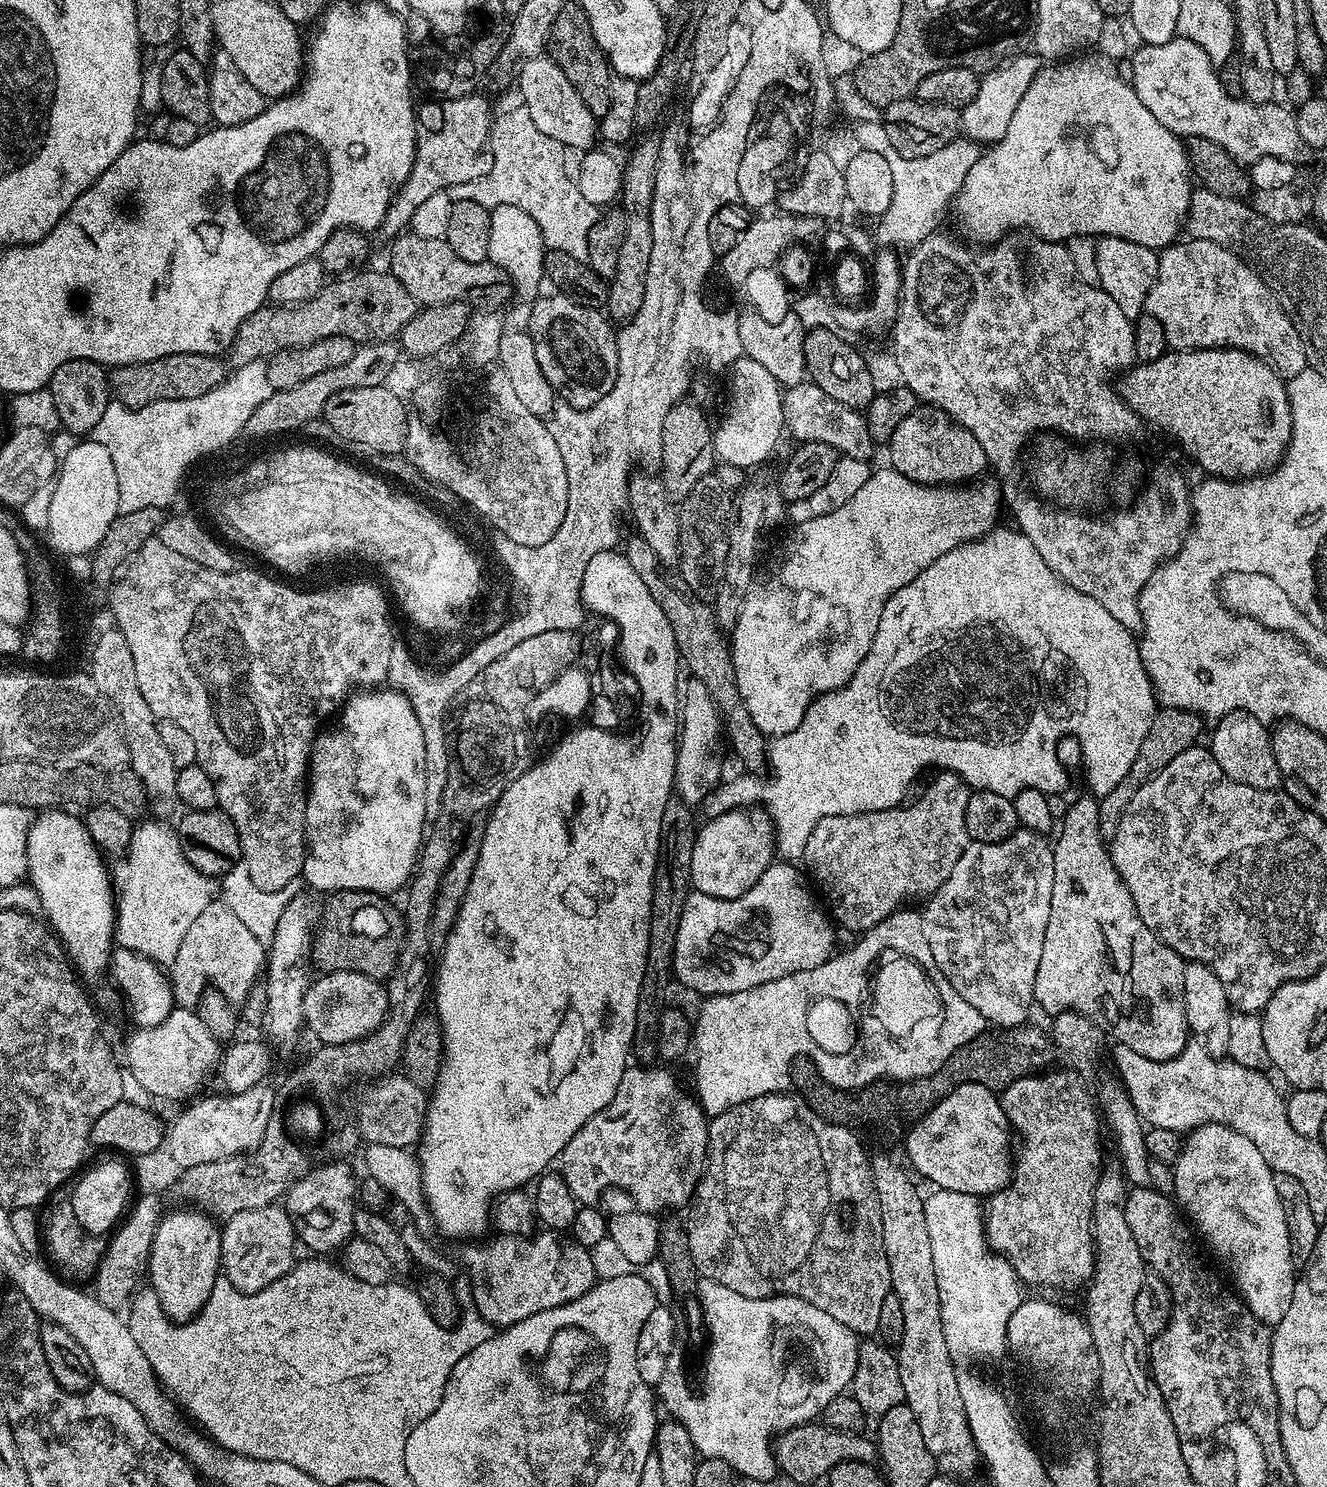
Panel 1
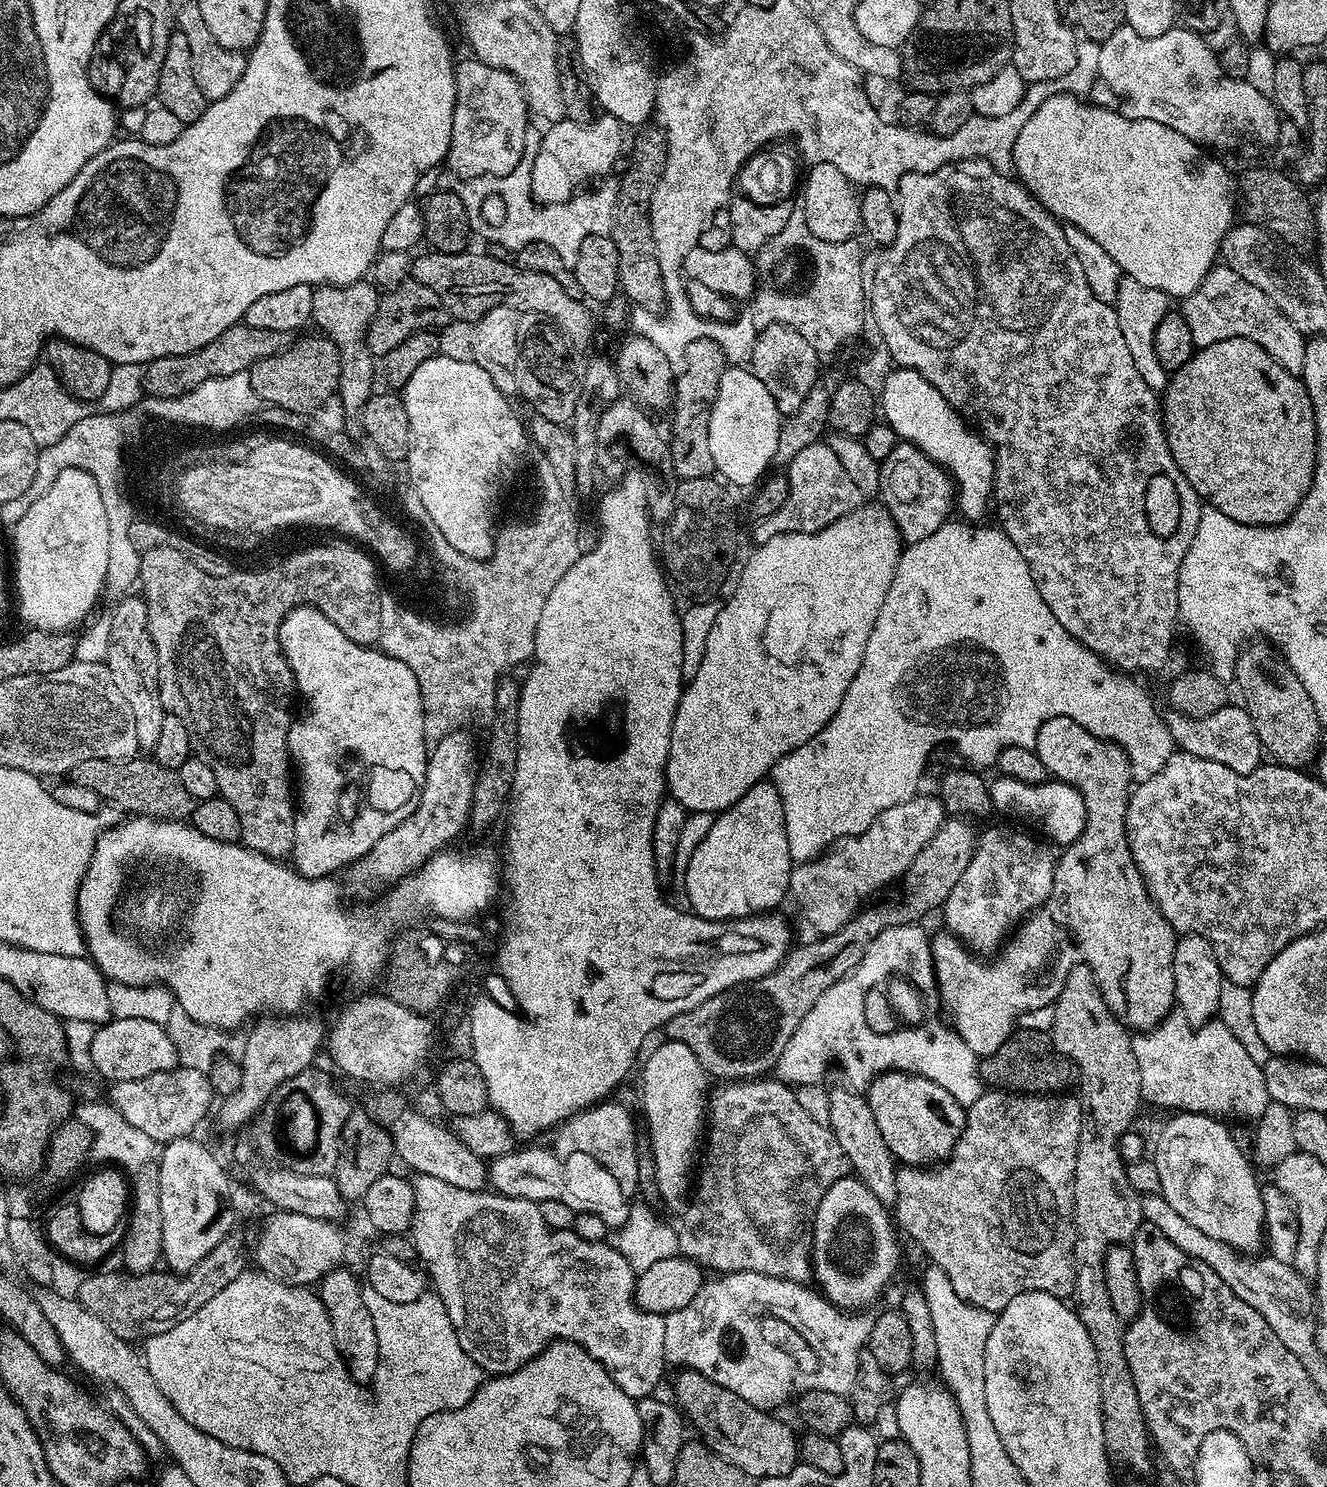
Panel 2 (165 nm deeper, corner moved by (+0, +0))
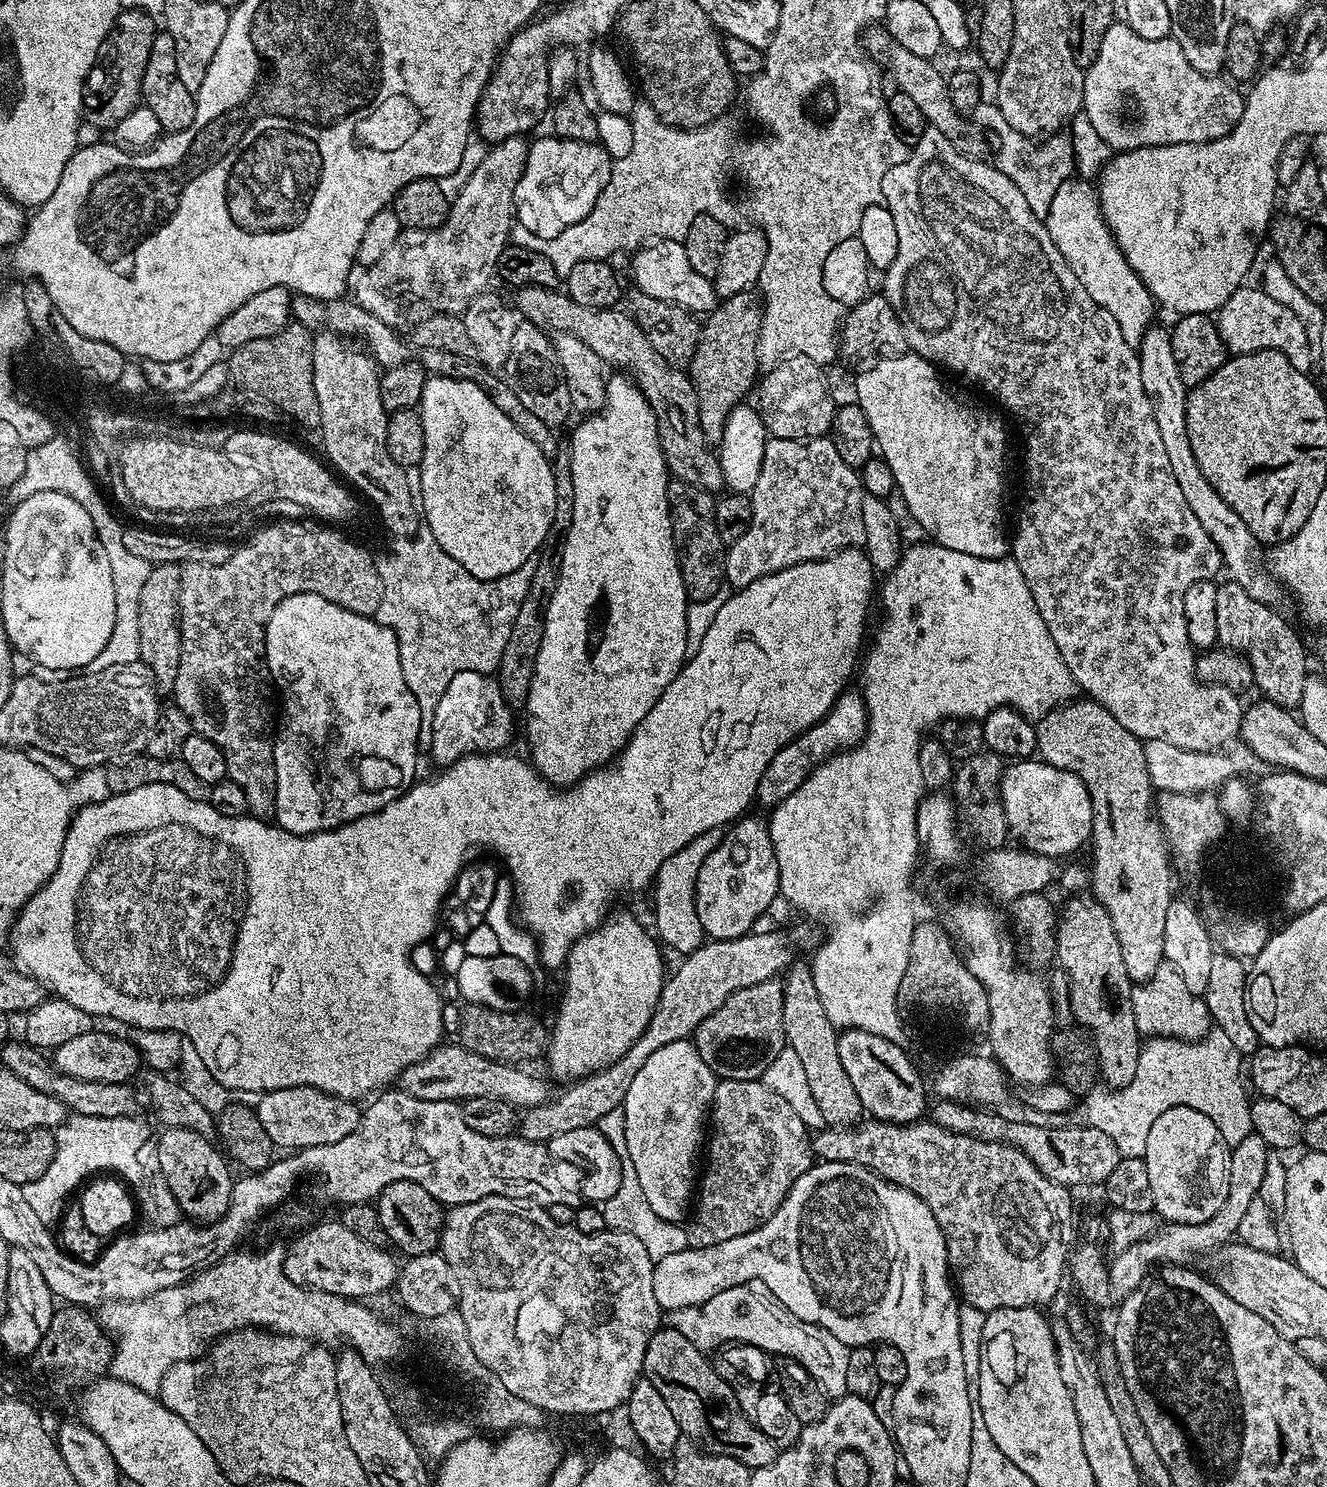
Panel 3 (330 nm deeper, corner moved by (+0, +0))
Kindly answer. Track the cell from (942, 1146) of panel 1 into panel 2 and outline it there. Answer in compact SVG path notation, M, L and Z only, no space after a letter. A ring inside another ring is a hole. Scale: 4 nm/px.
M883 1072L882 1075L874 1077L868 1085L866 1099L874 1113L874 1122L878 1122L878 1131L881 1132L882 1139L886 1146L890 1146L892 1155L904 1166L922 1168L935 1166L947 1160L964 1129L965 1105L958 1103L954 1094L942 1090L938 1082L930 1082L930 1078L911 1076L908 1072Z

